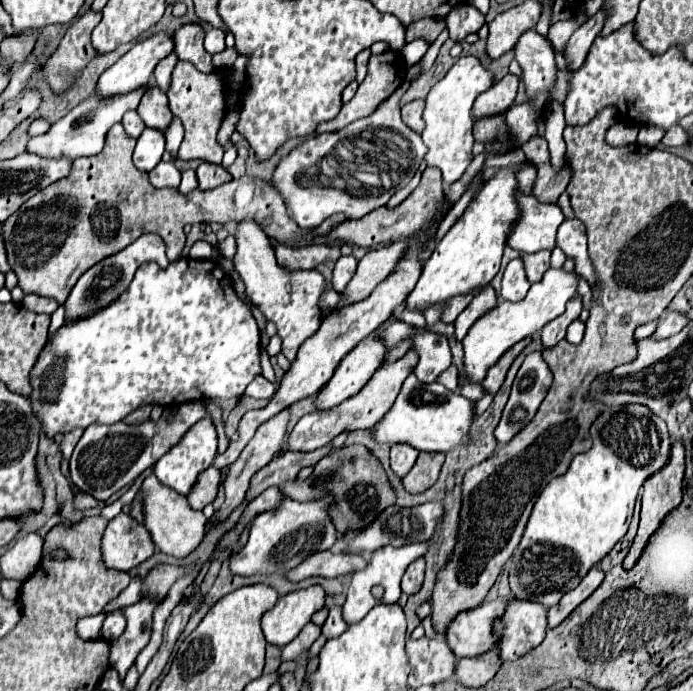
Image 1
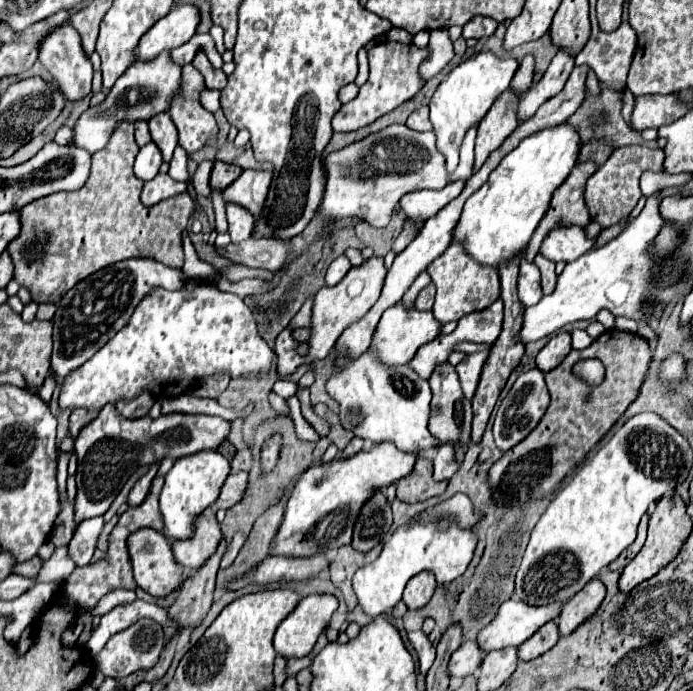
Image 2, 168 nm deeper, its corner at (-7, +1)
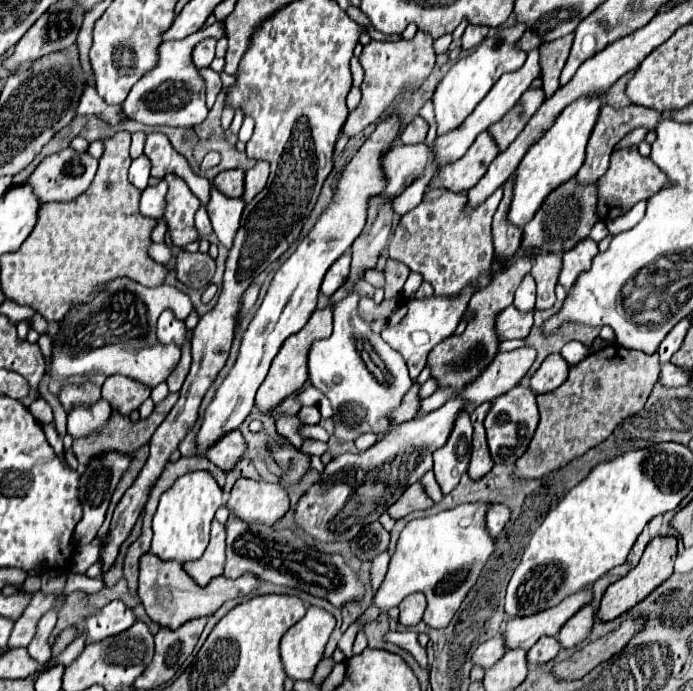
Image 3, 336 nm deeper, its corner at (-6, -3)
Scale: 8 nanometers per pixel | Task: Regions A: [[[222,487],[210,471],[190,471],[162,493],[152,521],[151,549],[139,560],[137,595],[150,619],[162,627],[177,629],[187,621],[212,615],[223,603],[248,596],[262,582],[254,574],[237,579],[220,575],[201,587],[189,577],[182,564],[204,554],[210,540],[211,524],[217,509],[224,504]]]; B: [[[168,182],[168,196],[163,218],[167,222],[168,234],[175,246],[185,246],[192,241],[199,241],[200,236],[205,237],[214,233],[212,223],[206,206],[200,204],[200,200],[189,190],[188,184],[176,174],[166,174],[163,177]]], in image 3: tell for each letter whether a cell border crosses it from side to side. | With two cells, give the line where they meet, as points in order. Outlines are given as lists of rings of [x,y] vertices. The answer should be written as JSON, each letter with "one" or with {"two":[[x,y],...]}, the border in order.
{"A":{"two":[[149,551],[162,559],[175,559],[181,564]]},"B":{"two":[[201,204],[196,209],[193,217],[193,226],[199,236]]}}

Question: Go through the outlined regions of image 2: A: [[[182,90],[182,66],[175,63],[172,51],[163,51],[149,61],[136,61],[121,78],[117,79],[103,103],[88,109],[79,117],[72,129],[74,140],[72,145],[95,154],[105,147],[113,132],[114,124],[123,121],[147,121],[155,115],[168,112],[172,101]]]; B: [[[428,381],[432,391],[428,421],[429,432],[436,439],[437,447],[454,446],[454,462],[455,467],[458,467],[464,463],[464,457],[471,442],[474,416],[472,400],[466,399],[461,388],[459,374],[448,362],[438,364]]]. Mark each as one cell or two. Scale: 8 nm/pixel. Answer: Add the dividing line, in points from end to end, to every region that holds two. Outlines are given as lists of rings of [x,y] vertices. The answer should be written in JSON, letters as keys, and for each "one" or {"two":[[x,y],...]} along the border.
{"A":"one","B":"one"}

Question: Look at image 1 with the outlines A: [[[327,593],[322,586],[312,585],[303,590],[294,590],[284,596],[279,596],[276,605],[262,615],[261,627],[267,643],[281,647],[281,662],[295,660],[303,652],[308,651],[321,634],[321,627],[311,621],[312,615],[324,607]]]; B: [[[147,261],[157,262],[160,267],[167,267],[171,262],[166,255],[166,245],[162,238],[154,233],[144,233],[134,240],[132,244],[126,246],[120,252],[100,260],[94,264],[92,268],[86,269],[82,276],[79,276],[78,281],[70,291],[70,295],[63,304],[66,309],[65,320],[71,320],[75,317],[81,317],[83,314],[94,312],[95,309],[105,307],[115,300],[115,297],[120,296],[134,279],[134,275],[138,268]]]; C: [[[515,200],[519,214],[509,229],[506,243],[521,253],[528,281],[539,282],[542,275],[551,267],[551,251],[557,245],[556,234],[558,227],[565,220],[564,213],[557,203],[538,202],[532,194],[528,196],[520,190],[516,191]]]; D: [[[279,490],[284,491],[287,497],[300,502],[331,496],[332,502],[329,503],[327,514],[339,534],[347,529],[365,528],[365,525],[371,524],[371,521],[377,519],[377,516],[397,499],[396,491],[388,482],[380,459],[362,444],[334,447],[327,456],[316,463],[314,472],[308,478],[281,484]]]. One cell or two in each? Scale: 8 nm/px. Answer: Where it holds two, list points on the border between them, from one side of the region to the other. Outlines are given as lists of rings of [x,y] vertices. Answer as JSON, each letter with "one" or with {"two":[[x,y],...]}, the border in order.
{"A":{"two":[[311,621],[296,635],[281,647]]},"B":"one","C":{"two":[[551,250],[545,248],[521,253]]},"D":"one"}

